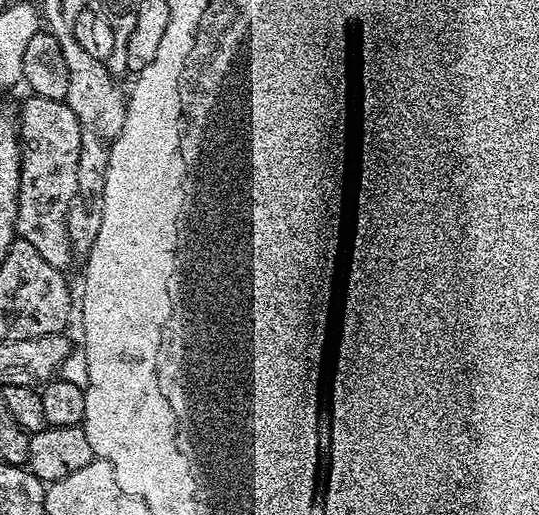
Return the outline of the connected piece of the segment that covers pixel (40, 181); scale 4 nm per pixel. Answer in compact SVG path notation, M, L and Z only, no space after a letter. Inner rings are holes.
M29 94L28 100L18 107L18 130L20 132L20 192L18 193L18 217L16 218L17 236L30 245L35 251L50 261L58 270L67 272L74 260L74 252L70 245L68 232L68 210L76 202L78 189L78 157L82 149L82 133L78 125L78 117L63 99L38 97Z

